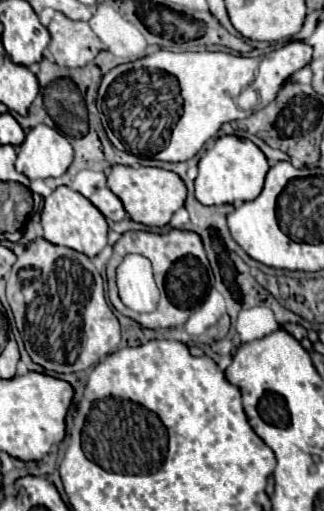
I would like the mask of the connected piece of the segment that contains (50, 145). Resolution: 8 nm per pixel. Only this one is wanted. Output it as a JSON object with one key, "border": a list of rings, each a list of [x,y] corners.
{"border":[[[48,125],[30,129],[16,153],[16,171],[28,179],[60,177],[72,163],[72,145],[62,133]]]}

